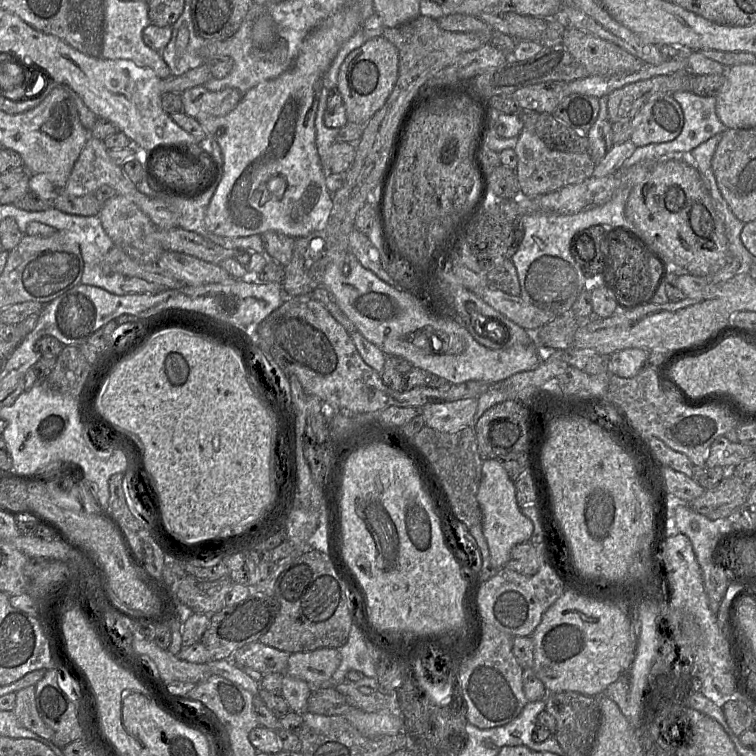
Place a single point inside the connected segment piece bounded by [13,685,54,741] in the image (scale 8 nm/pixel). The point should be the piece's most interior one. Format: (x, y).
(25, 710)

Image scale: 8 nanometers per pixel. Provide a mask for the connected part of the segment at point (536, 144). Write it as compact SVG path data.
M524 128L513 149L517 155L517 175L520 195L523 198L536 198L555 192L567 185L577 184L593 175L596 163L589 153L570 153L552 150L534 132Z

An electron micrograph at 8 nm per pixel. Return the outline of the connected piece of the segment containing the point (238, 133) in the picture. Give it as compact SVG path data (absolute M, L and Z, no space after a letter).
M358 6L342 7L305 38L297 58L287 71L250 89L227 115L196 119L207 139L218 143L223 157L222 179L205 215L209 232L233 238L276 231L296 239L323 227L332 209L332 199L325 182L327 173L316 147L316 112L330 65L344 43L359 29Z

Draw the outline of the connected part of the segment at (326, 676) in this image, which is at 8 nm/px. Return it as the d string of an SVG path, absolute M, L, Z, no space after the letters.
M336 648L291 653L285 673L306 681L313 692L332 678L340 663L341 655Z

